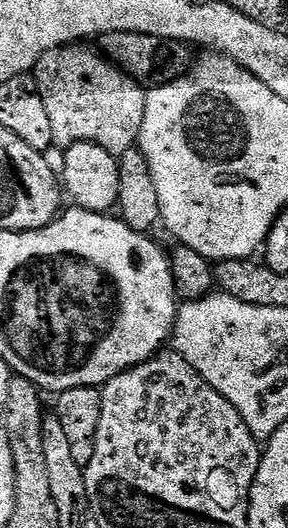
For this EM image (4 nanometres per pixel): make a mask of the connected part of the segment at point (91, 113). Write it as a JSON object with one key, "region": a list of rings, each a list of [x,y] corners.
{"region":[[[81,43],[48,50],[33,66],[40,98],[48,109],[52,138],[65,150],[78,142],[104,146],[113,156],[121,157],[135,147],[144,126],[147,89],[126,72],[115,68],[105,56]]]}

